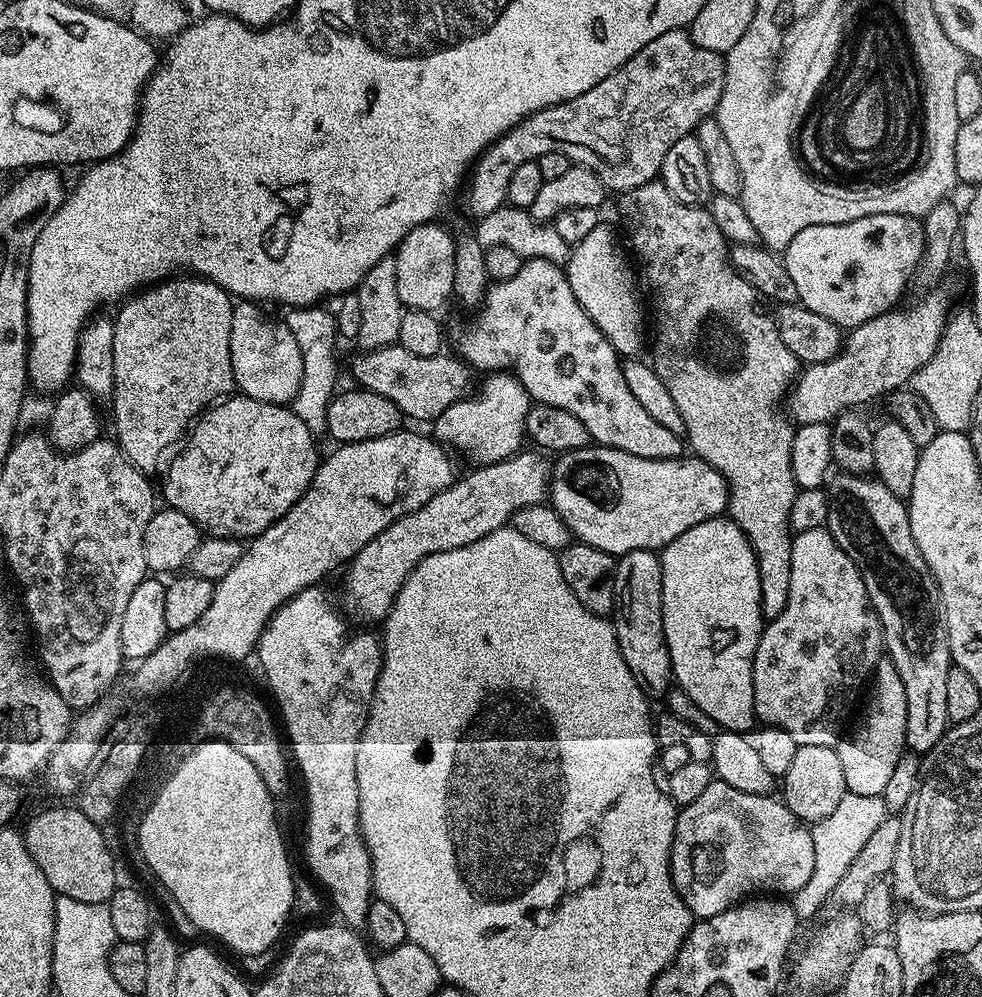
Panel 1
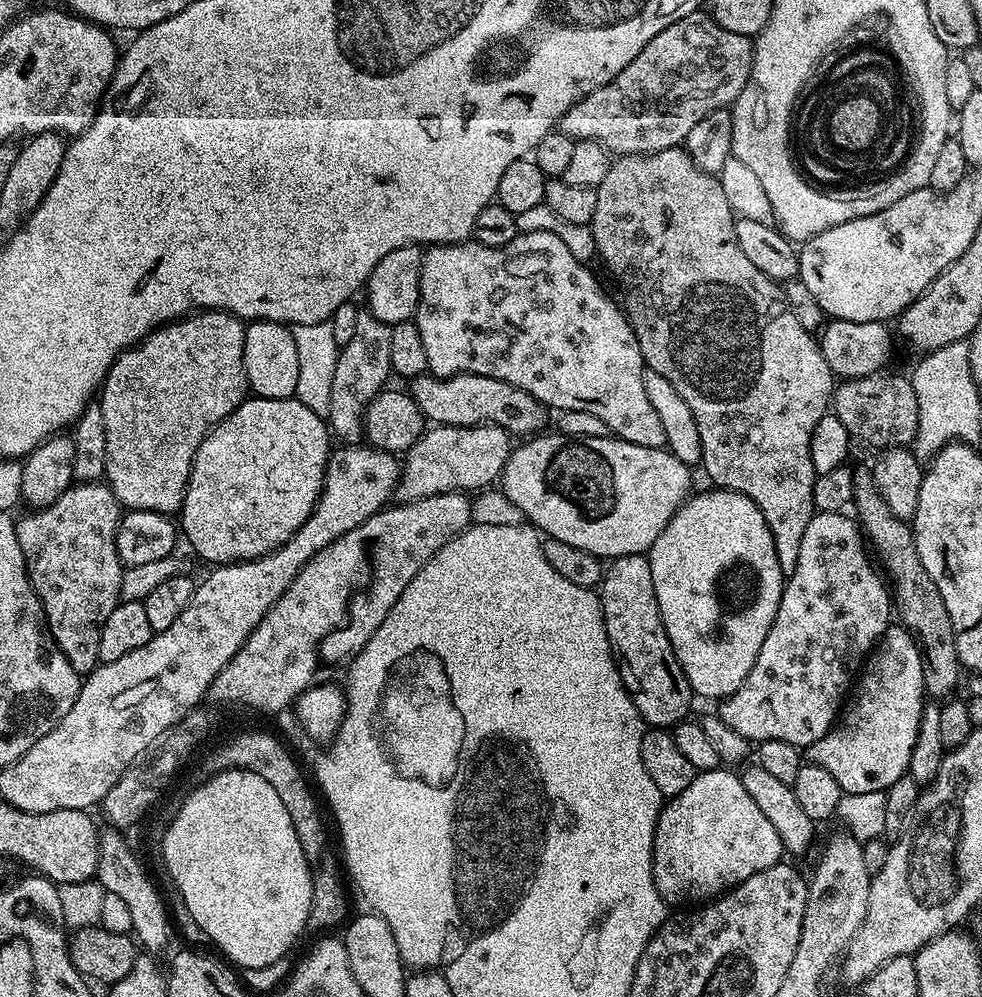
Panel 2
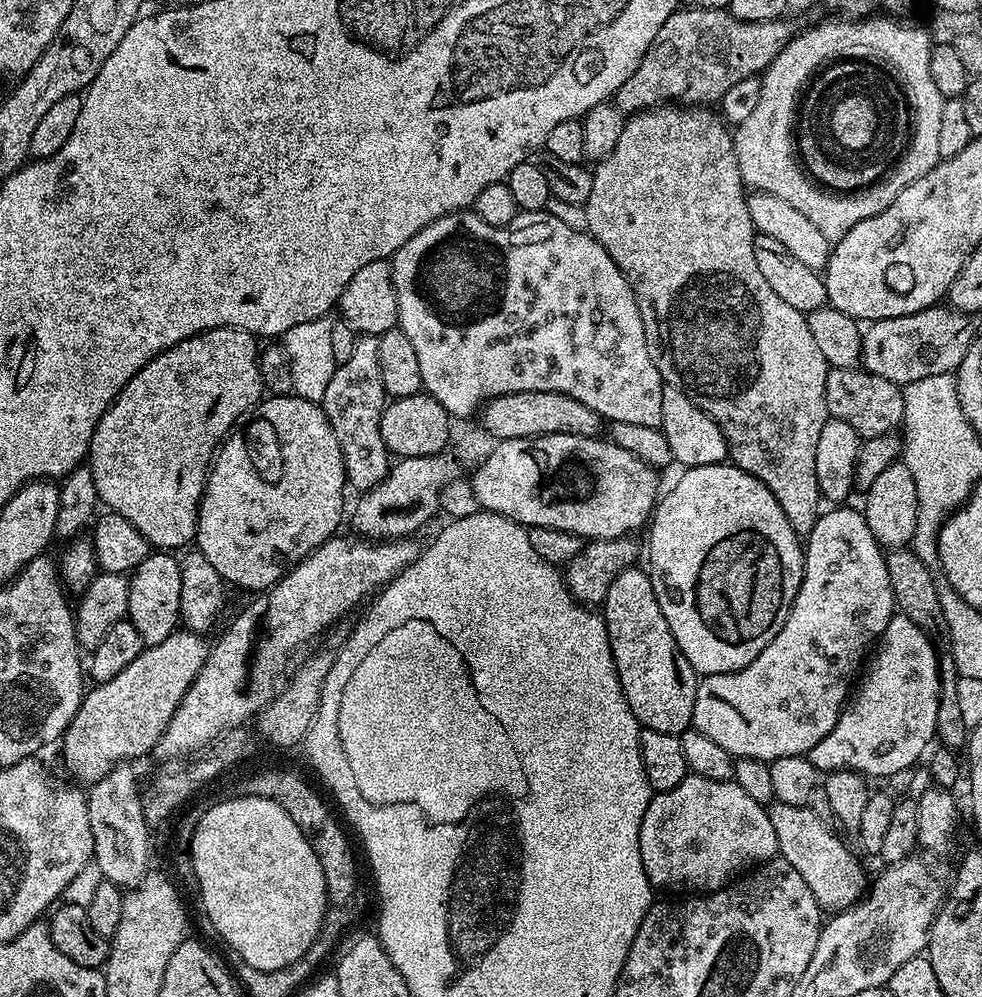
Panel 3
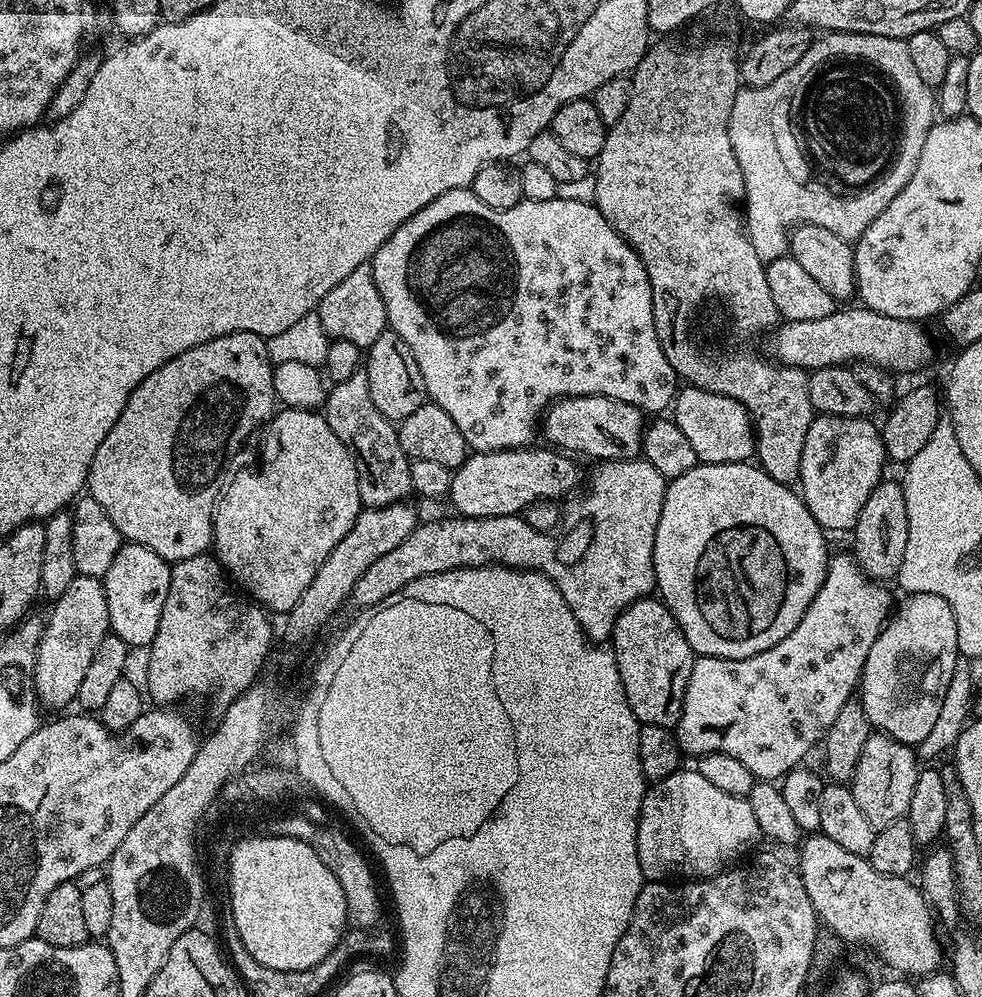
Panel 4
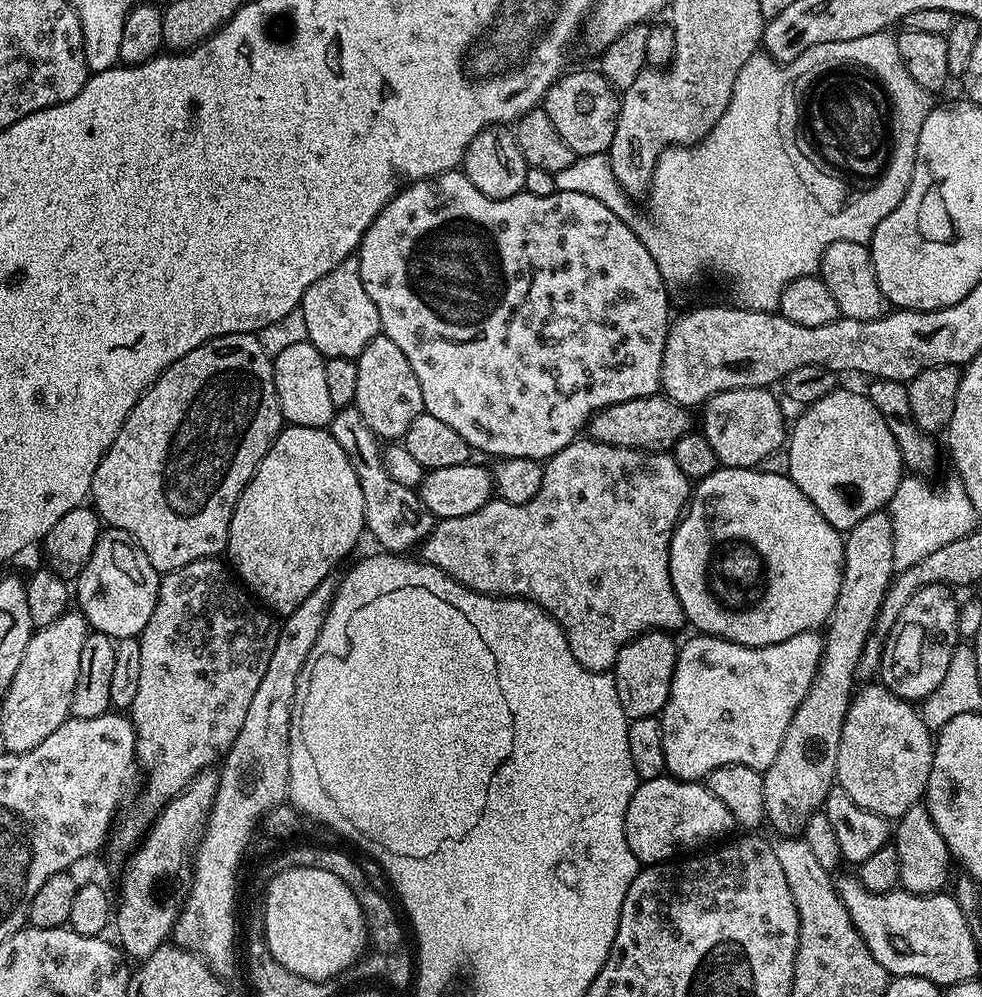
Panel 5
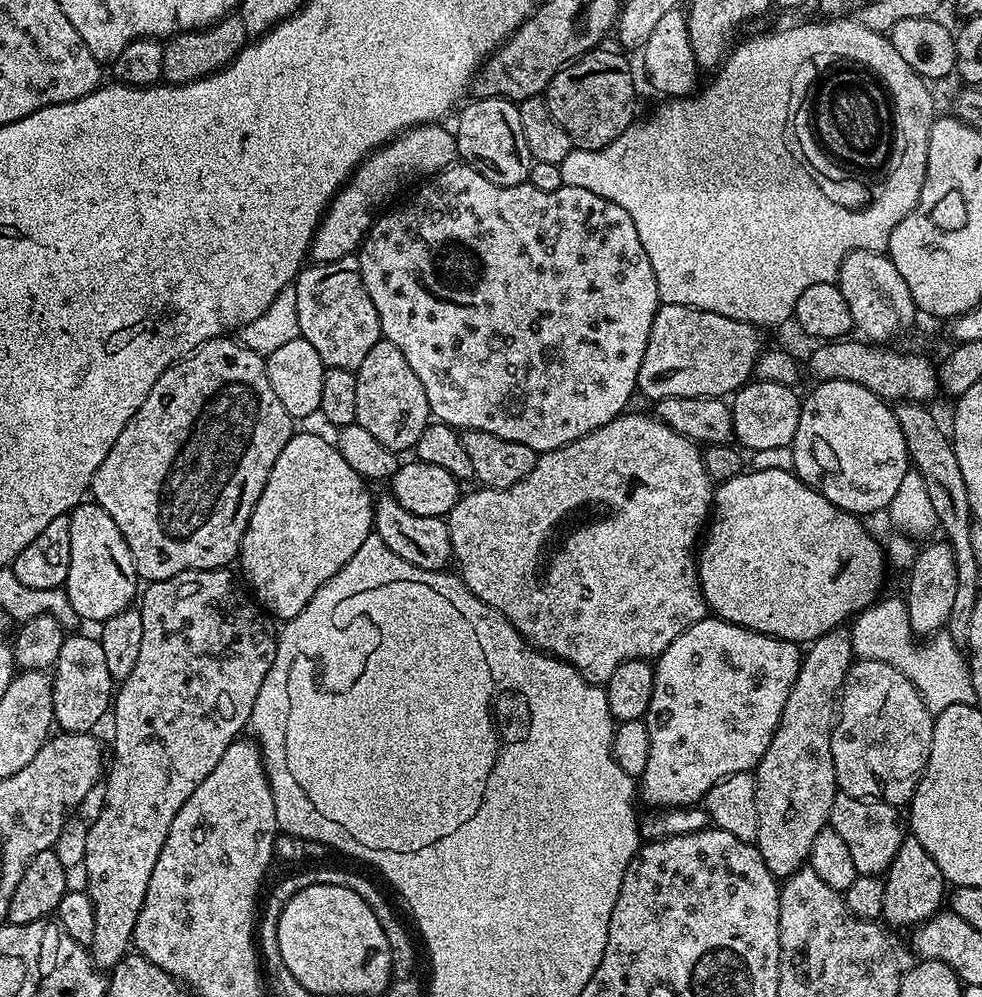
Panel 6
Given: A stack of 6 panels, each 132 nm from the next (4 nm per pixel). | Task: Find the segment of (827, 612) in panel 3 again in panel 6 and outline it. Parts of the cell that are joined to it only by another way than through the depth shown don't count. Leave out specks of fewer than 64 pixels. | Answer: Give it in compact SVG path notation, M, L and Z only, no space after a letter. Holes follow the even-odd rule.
M707 615L703 620L694 622L690 630L682 630L661 656L654 660L654 694L650 698L650 706L646 710L643 722L650 734L650 758L646 758L646 770L638 778L638 796L644 799L649 809L690 808L699 805L704 796L719 780L733 776L739 772L752 772L758 765L762 754L766 754L766 746L770 746L770 738L774 738L774 730L780 721L782 706L786 706L786 698L790 694L790 686L794 686L794 678L798 678L798 670L802 652L793 641L779 640L761 632L738 626L734 622L726 622L718 616Z

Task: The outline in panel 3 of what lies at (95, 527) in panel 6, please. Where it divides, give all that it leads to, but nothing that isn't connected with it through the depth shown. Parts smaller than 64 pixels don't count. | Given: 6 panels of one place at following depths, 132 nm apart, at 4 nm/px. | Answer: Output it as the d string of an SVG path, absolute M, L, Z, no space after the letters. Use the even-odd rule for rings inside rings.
M164 550L153 551L133 572L130 573L128 581L128 614L127 620L132 623L134 630L138 630L140 637L144 639L145 645L161 644L177 631L180 619L180 603L182 602L182 574L180 573L181 561L175 560L175 555Z

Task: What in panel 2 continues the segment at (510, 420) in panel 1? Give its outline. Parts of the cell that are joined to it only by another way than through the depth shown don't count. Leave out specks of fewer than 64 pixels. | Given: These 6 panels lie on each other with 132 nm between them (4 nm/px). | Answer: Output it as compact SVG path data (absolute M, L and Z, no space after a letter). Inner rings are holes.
M478 424L474 428L429 427L403 457L395 499L409 504L443 492L459 490L468 494L495 485L501 479L513 447L510 433L493 424Z

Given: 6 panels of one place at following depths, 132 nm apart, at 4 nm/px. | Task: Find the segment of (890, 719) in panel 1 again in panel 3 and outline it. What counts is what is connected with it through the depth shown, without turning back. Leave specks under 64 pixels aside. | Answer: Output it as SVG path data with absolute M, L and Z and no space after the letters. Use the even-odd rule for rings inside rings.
M903 614L893 615L886 626L884 635L875 645L876 657L868 668L868 673L859 681L850 702L845 703L838 722L822 742L818 742L806 753L808 761L816 767L817 773L827 774L847 770L858 772L865 778L884 776L891 778L898 770L909 770L912 763L929 751L928 743L933 743L938 722L938 698L940 697L940 656L932 645L933 637L923 632L910 618Z

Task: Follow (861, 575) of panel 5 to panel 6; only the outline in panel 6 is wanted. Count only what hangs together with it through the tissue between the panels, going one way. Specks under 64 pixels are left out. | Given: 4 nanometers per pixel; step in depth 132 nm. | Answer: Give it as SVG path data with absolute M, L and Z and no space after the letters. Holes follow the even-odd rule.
M837 630L822 634L807 648L800 662L798 678L794 678L794 686L790 686L786 706L782 706L774 738L770 738L770 746L766 746L766 754L762 754L760 765L754 770L758 806L758 834L754 843L762 854L762 862L766 862L770 874L777 878L790 877L807 865L810 846L814 846L814 834L828 824L828 815L838 795L832 757L832 725L838 716L840 687L854 663L852 643L847 631Z

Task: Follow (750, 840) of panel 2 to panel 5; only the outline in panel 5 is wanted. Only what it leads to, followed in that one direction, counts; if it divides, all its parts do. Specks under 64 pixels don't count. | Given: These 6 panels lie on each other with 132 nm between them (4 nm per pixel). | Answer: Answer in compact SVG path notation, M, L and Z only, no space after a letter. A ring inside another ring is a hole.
M667 774L640 780L634 798L630 798L630 806L626 806L626 846L630 846L634 858L644 866L671 861L677 855L676 848L696 850L711 845L727 837L731 828L734 828L734 821L730 810L714 798L708 787L695 780L678 780Z

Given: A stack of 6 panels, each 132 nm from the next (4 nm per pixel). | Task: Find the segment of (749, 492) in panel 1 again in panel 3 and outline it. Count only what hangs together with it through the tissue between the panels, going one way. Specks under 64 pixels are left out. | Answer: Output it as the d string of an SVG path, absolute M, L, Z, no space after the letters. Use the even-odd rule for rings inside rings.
M708 106L646 108L643 112L629 115L625 119L622 135L618 137L618 146L614 146L612 153L595 165L592 177L594 187L590 189L590 198L583 204L588 223L587 231L610 254L610 258L614 258L618 270L622 270L626 282L630 282L634 290L634 298L642 314L642 326L646 330L646 350L650 350L650 358L654 358L658 374L665 384L678 386L678 390L682 390L686 398L693 400L706 414L710 414L710 418L714 418L714 422L718 422L728 443L731 463L763 482L770 494L774 494L778 506L782 506L797 536L807 538L810 530L814 530L814 522L822 511L816 455L822 426L830 418L826 410L826 374L830 366L814 343L807 315L794 310L794 306L787 302L782 302L782 298L778 298L778 294L770 290L766 278L762 278L762 273L758 271L758 262L754 259L754 238L758 233L750 218L749 193L740 173L734 136L729 125Z

